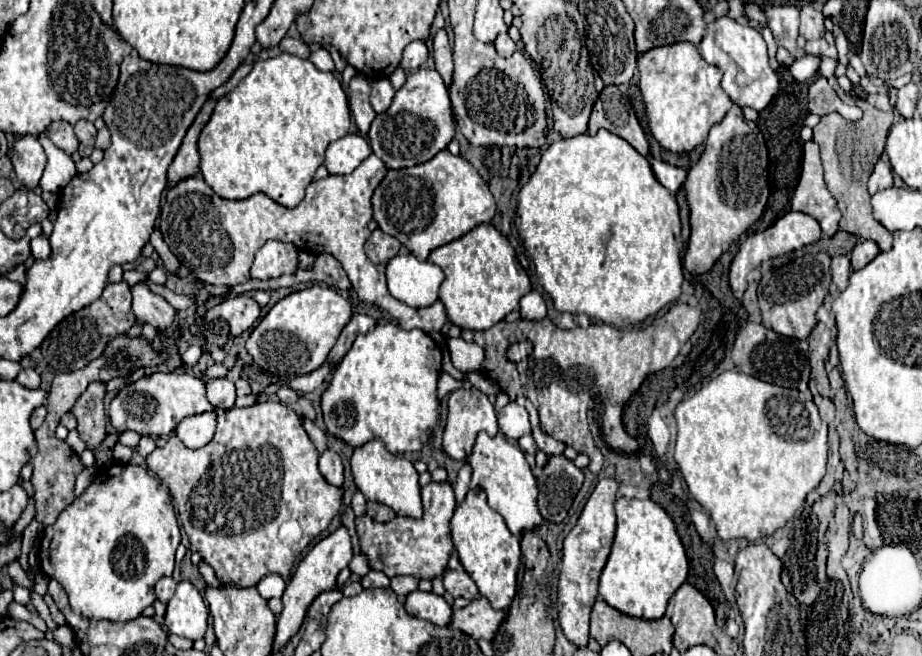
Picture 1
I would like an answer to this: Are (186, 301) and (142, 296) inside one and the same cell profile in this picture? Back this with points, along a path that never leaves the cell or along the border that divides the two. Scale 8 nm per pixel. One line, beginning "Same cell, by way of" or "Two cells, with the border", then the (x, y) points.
Two cells, with the border (144, 281), (149, 290), (152, 290), (159, 296), (163, 296), (176, 311)

